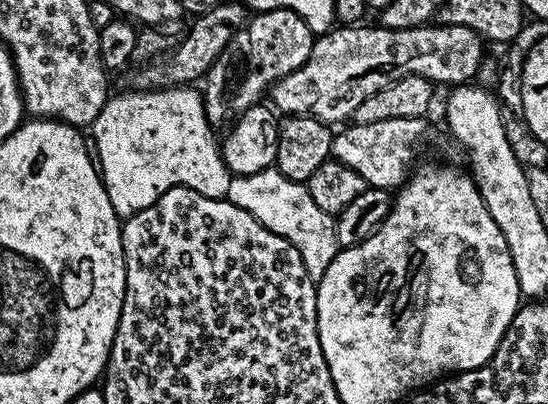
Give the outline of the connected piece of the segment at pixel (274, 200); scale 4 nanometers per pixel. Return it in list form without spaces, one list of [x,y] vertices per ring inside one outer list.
[[[272,166],[259,173],[233,175],[229,181],[227,198],[239,209],[251,213],[251,217],[255,217],[255,221],[259,221],[271,233],[295,245],[313,280],[320,281],[323,273],[327,273],[327,265],[331,265],[339,250],[337,225],[334,216],[323,213],[323,209],[311,201],[311,193],[306,184],[291,181],[276,166]]]

